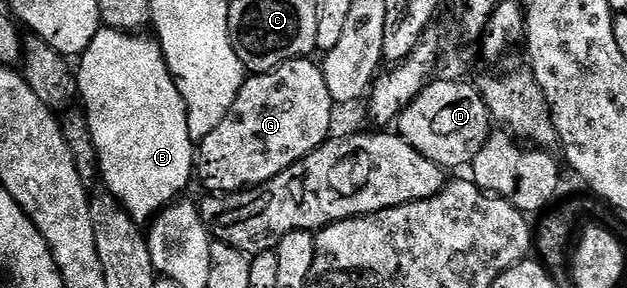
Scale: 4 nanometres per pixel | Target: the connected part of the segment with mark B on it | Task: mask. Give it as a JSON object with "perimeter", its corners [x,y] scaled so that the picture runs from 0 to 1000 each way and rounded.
{"perimeter":[[[164,97],[158,104],[156,122],[140,153],[140,167],[128,191],[128,212],[123,219],[121,253],[124,264],[124,323],[128,354],[137,365],[137,424],[136,448],[142,451],[145,479],[150,490],[153,528],[156,531],[156,583],[163,622],[167,632],[167,656],[182,677],[195,705],[207,747],[217,764],[244,760],[258,740],[273,705],[285,698],[297,660],[297,642],[308,622],[313,604],[313,493],[305,479],[300,458],[300,389],[293,347],[284,316],[284,295],[278,285],[278,267],[271,260],[271,236],[265,219],[265,198],[258,188],[258,163],[244,128],[226,132],[233,125],[215,125],[212,115],[199,104],[179,104]]]}

